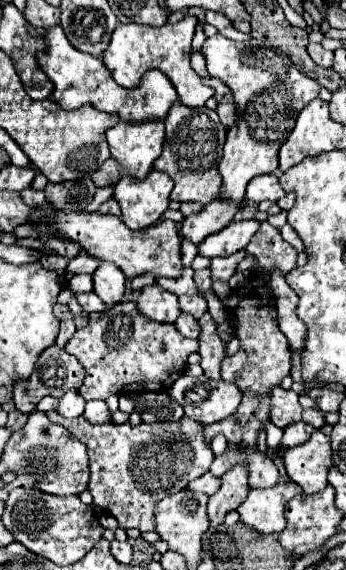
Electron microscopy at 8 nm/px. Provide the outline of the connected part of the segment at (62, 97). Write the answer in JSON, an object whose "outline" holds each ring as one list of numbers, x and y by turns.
{"outline":[[53,25,51,29,47,29,45,43,47,43,47,49,37,53,37,63,47,73,47,77,53,81,53,87,55,87,53,99,63,109,77,109,85,103,91,103,99,107,101,111,119,115,123,121,147,121,147,119,165,119,167,111,177,99,177,91,173,83,167,77,163,77,159,69,147,71,141,83,133,89,125,89,117,85,113,77,109,75,109,69,103,65,99,57,91,57,89,53,75,49,67,41,61,25]]}

